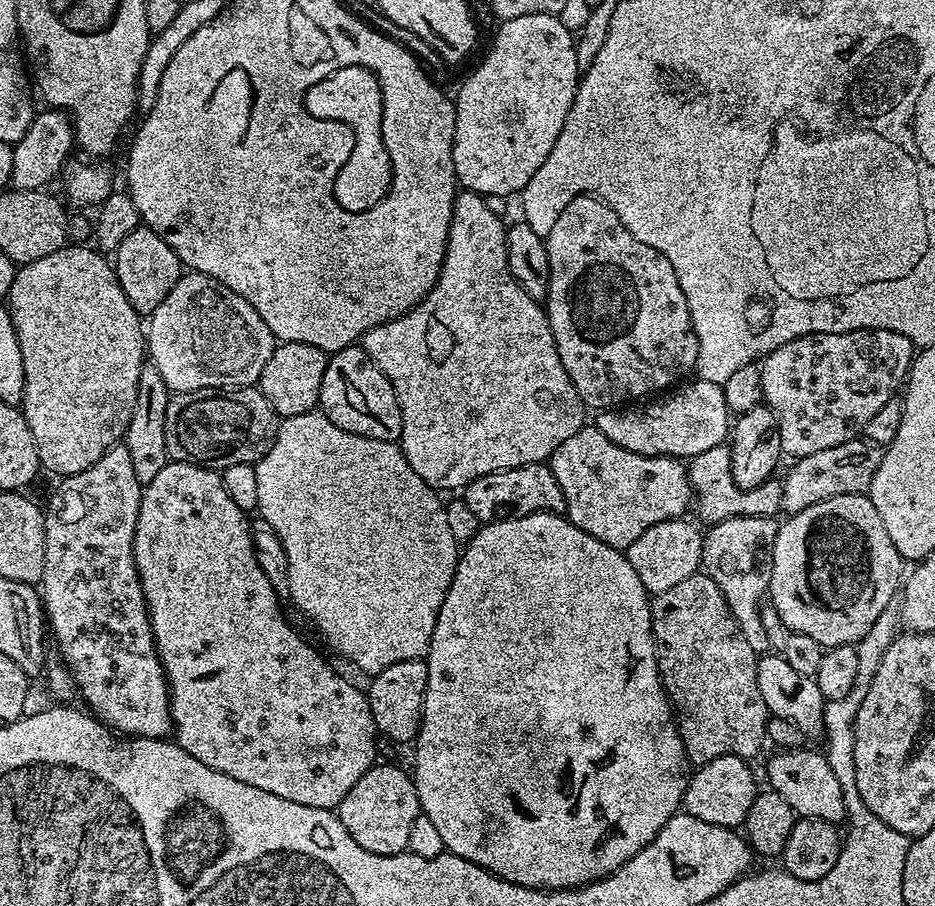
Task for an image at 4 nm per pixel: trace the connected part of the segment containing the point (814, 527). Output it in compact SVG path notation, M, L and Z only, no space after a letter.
M846 494L806 506L806 510L791 513L785 520L788 521L777 527L774 538L767 590L767 595L772 596L770 604L776 608L788 632L806 634L825 649L843 644L856 645L866 630L874 626L878 614L886 610L886 602L897 599L906 572L905 561L898 554L894 542L890 542L886 526L882 526L882 514L874 510L874 502L867 495Z

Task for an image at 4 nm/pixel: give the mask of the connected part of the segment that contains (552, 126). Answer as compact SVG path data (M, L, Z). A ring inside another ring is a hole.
M526 14L522 18L503 21L484 61L454 92L456 121L452 153L461 189L476 192L485 198L515 197L524 189L526 182L534 178L534 170L546 162L550 150L554 150L554 142L558 142L558 134L562 134L566 114L570 114L582 75L573 29L571 32L562 21L560 16L550 14Z

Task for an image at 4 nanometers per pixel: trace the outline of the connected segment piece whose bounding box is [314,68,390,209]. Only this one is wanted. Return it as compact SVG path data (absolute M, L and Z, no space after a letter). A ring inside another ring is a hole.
M349 68L327 75L324 83L316 83L314 87L318 88L320 100L318 118L352 120L352 124L356 124L358 151L352 153L348 167L340 173L339 183L336 184L336 196L339 196L340 204L343 204L344 208L365 208L390 186L390 170L386 168L386 148L380 148L379 125L376 124L376 120L372 120L372 77L368 76L368 72ZM371 164L378 168L377 172L364 172L364 168L370 167Z

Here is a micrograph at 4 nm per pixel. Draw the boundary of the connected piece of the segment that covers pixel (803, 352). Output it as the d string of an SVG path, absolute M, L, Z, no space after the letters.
M854 330L853 332L843 332L842 334L806 334L802 338L794 338L794 342L786 342L786 346L778 346L759 361L760 373L762 374L762 394L764 395L763 403L767 404L768 409L774 414L776 425L778 426L778 438L780 439L780 450L785 457L799 458L806 454L818 454L818 450L830 450L834 446L842 446L842 442L857 439L863 433L866 422L882 410L901 391L902 385L908 378L908 367L912 365L914 355L914 346L910 338L902 334L894 334L894 330Z

